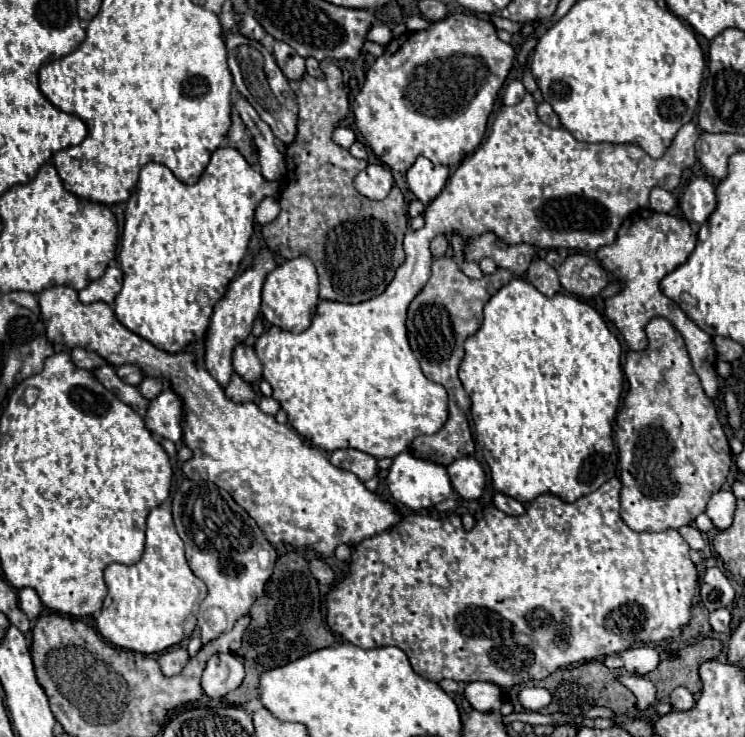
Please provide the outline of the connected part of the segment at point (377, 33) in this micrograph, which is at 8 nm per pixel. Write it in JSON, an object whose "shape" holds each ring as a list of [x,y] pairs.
{"shape":[[[377,23],[377,25],[371,27],[367,39],[369,39],[369,41],[375,41],[375,43],[379,43],[379,45],[387,45],[387,43],[391,41],[391,29],[389,29],[387,25],[379,25],[379,23]]]}

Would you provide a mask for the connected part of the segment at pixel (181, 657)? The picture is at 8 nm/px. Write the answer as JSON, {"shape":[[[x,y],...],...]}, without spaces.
{"shape":[[[173,647],[165,653],[161,653],[159,659],[157,659],[161,673],[165,677],[173,677],[173,675],[181,673],[181,669],[187,665],[187,661],[189,661],[189,653],[183,647]]]}

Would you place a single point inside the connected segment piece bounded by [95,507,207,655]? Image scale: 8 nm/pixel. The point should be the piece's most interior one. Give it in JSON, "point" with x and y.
{"point":[152,605]}

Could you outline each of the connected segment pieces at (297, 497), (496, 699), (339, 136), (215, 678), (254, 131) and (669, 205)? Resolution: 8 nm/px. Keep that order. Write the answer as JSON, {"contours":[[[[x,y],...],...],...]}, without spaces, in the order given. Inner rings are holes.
{"contours":[[[[55,285],[39,293],[39,307],[51,345],[95,351],[113,367],[131,363],[141,367],[145,377],[163,377],[171,383],[175,393],[183,399],[183,443],[193,451],[193,459],[183,463],[183,473],[193,481],[213,481],[217,487],[231,493],[231,497],[255,519],[255,523],[261,527],[265,539],[271,545],[289,543],[293,547],[311,547],[315,553],[319,553],[319,557],[327,559],[335,555],[337,545],[345,543],[349,547],[355,547],[363,539],[383,533],[401,521],[401,515],[389,501],[369,491],[365,483],[359,481],[359,477],[351,471],[343,471],[331,465],[325,453],[313,445],[307,445],[295,429],[277,423],[271,415],[261,413],[255,403],[233,403],[231,399],[227,399],[221,385],[205,371],[203,363],[199,363],[191,353],[167,353],[157,349],[143,337],[123,327],[107,303],[99,301],[85,305],[79,301],[75,289],[67,285]]],[[[485,681],[467,683],[465,697],[477,711],[499,711],[503,705],[503,689],[497,687],[495,683]]],[[[337,127],[335,133],[333,133],[333,139],[341,145],[341,147],[349,147],[353,141],[356,140],[353,129],[347,129],[347,127]]],[[[219,653],[207,661],[201,685],[209,697],[223,697],[229,691],[235,691],[243,677],[243,661],[231,653]]],[[[237,97],[235,107],[243,119],[243,123],[249,127],[253,141],[259,149],[259,165],[261,165],[261,175],[265,179],[283,179],[285,175],[285,159],[283,159],[283,151],[281,145],[277,143],[275,135],[271,133],[269,125],[261,121],[261,117],[257,115],[257,111],[249,105],[249,101],[245,97]]],[[[661,187],[651,189],[651,209],[657,213],[669,213],[675,207],[675,199],[669,191]]]]}

